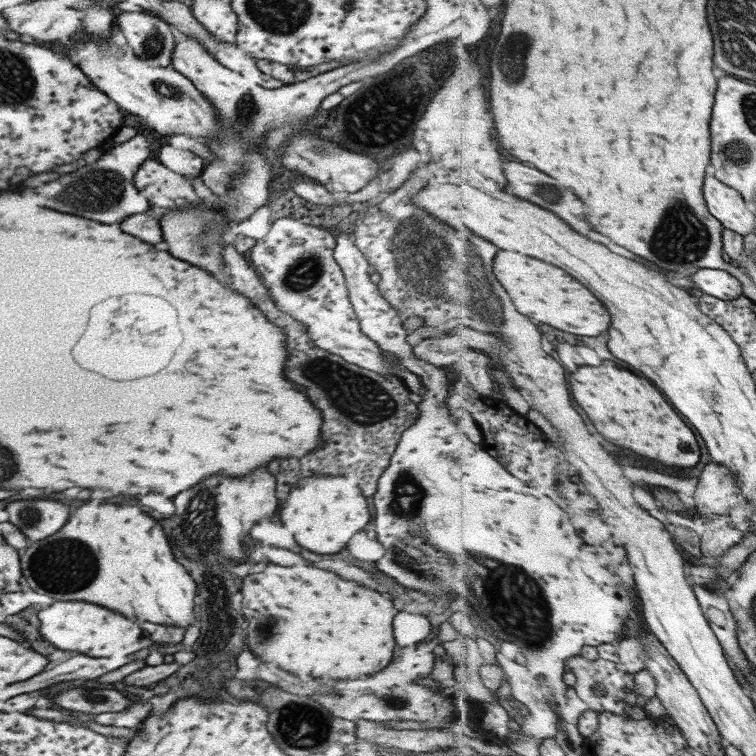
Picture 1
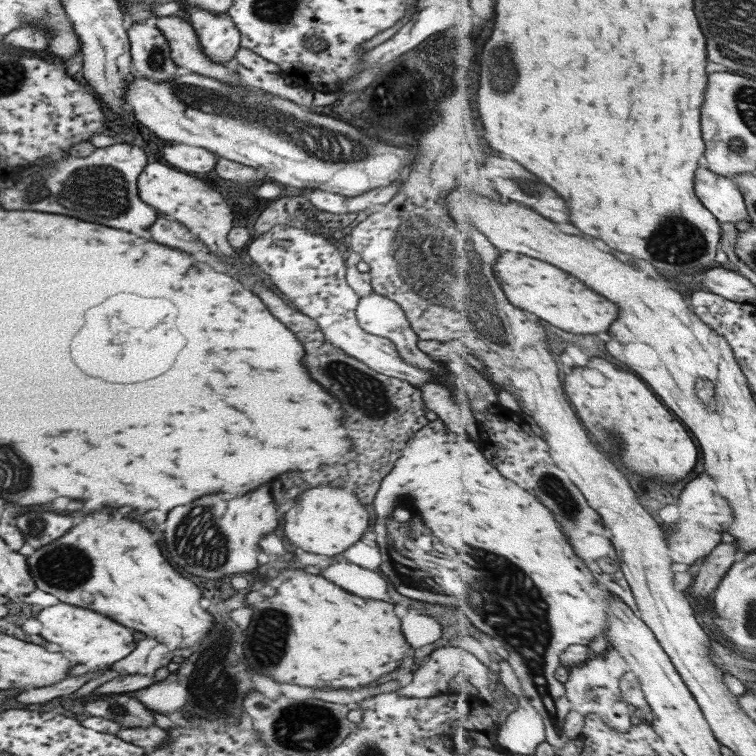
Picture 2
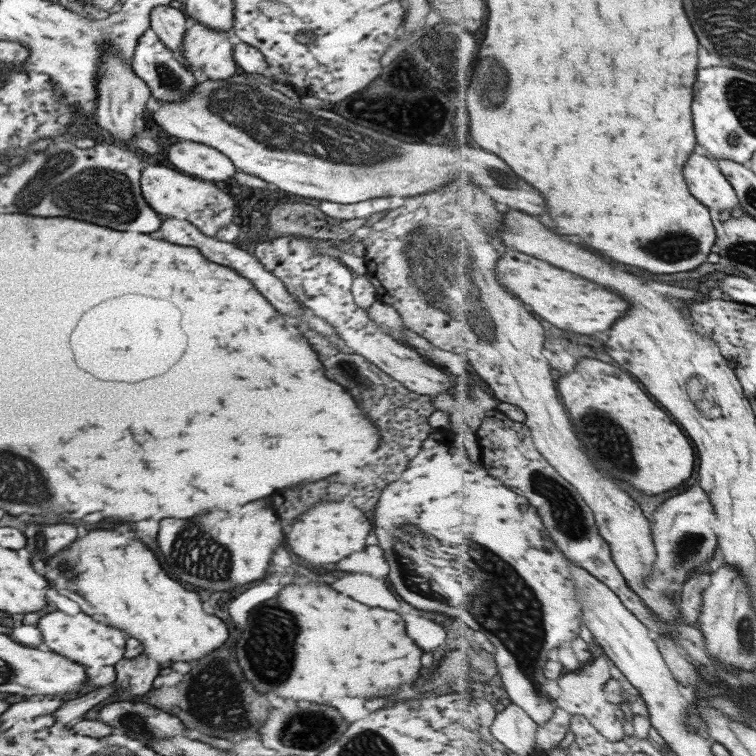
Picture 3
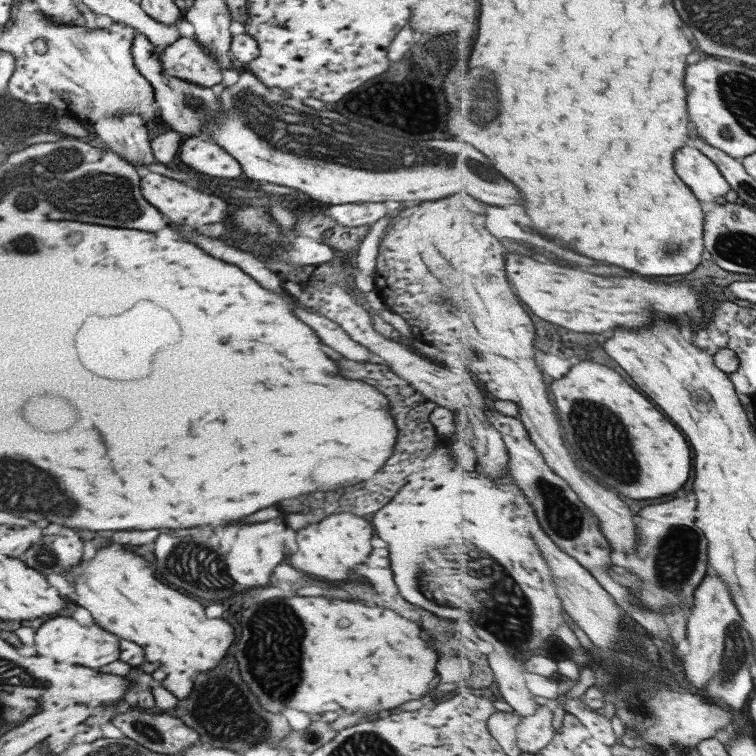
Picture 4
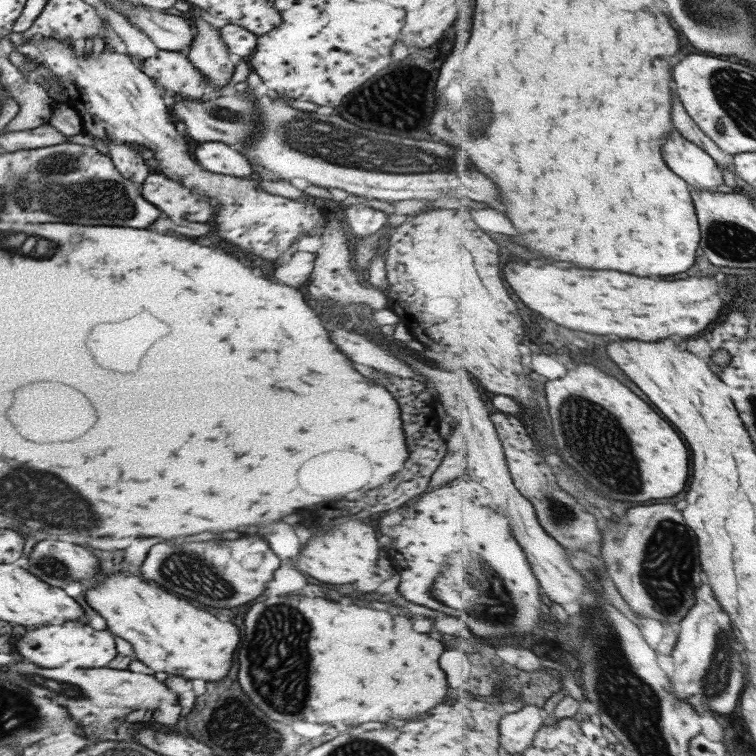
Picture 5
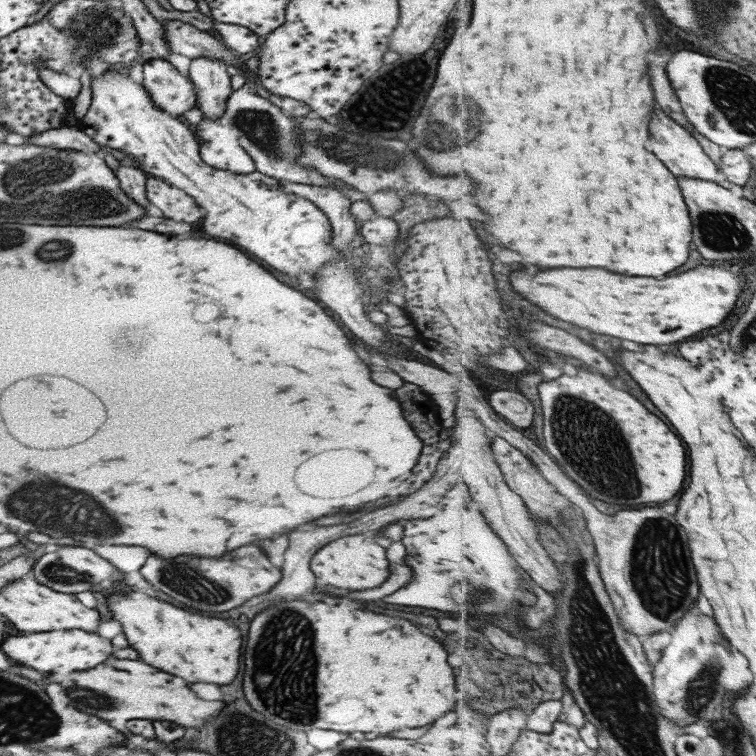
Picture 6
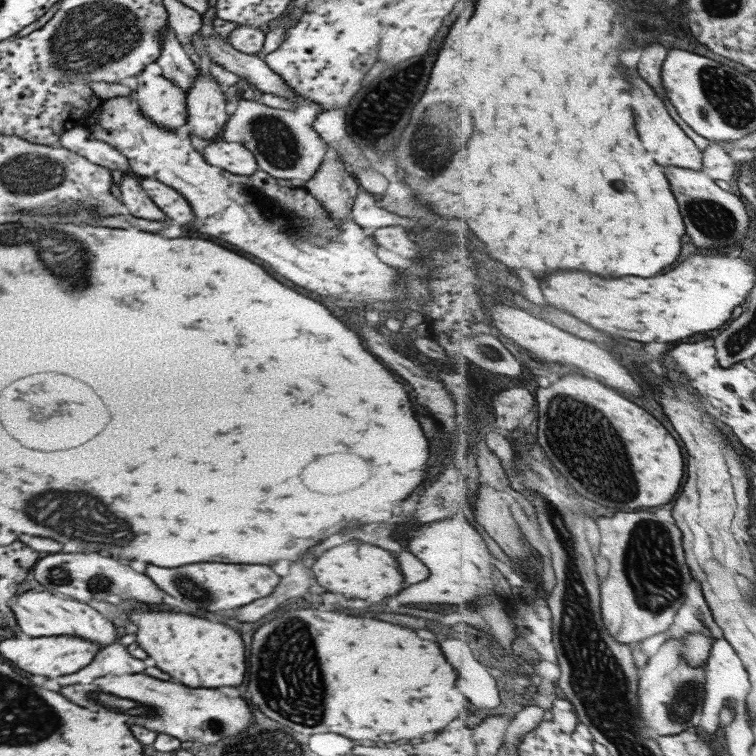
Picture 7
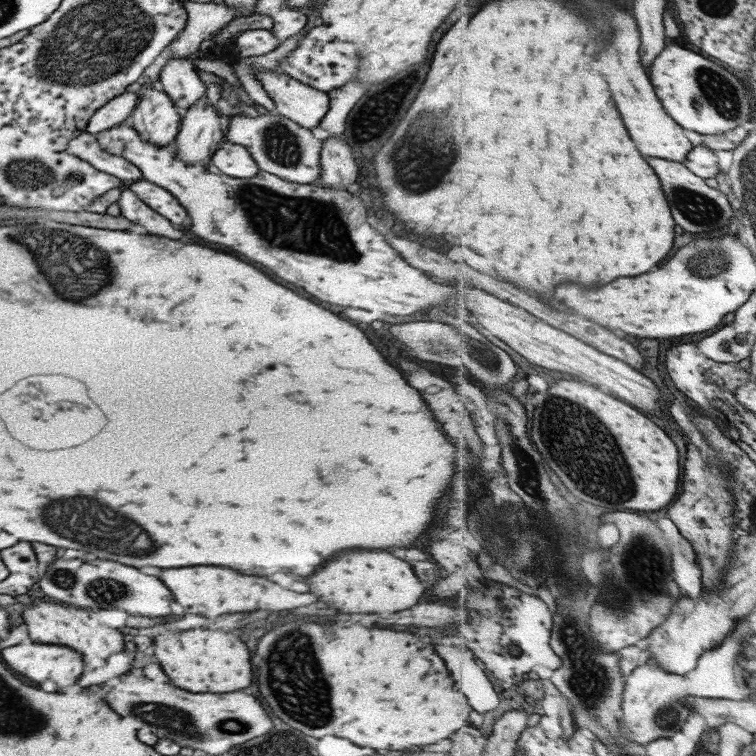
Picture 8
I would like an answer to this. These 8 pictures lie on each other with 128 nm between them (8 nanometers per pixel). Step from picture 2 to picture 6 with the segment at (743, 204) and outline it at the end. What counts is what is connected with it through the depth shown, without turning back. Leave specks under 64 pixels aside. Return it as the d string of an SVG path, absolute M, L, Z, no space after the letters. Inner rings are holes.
M658 108L652 120L652 132L654 132L654 140L650 140L654 152L658 152L658 156L665 161L668 168L672 169L674 174L680 176L690 176L700 178L702 180L720 179L720 169L716 162L708 156L708 152L704 150L704 146L698 142L698 138L692 136L692 131L680 124L674 117L670 116L664 108Z

